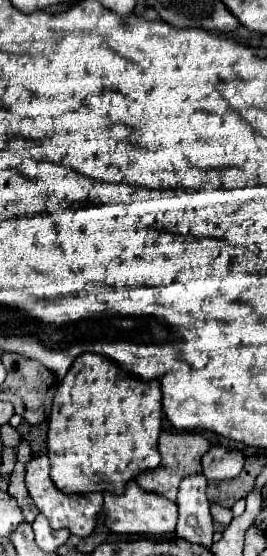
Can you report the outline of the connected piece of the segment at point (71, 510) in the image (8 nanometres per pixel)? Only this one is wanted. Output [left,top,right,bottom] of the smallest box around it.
[25,455,103,537]

